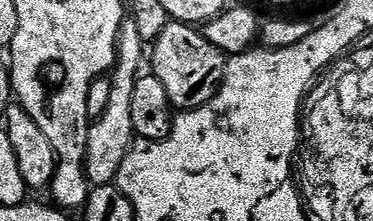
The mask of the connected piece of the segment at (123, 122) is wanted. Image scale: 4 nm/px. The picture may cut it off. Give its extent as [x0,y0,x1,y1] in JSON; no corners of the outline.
[84,17,146,187]

